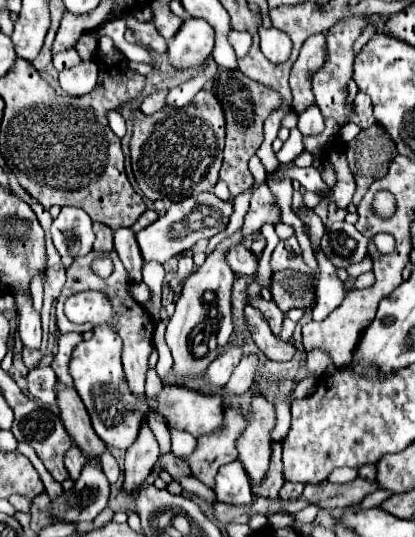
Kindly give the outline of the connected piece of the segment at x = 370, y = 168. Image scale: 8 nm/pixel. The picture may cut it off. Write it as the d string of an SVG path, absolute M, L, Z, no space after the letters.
M375 124L367 130L361 130L359 136L347 144L345 152L349 168L357 182L353 204L359 204L369 184L375 182L377 178L387 176L387 168L391 160L397 156L397 148L387 130Z

